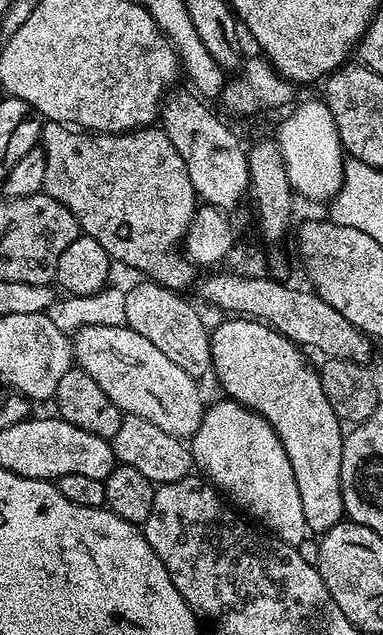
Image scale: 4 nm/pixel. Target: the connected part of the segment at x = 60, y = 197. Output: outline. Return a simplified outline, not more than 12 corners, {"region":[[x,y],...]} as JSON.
{"region":[[49,120],[43,191],[173,290],[198,197],[159,126]]}

